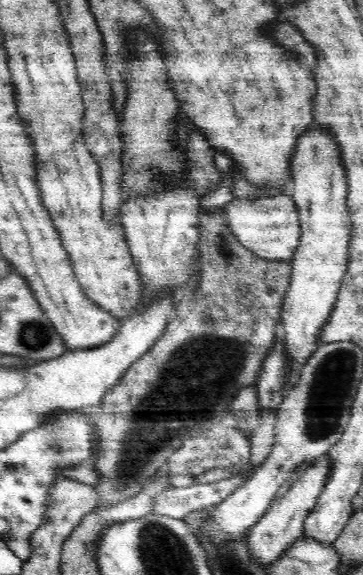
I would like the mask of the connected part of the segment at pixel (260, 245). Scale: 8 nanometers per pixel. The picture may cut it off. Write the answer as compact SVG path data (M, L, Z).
M291 185L285 186L282 195L257 200L234 198L225 205L227 227L245 248L267 261L291 260L297 251L301 236L297 205L293 201Z

